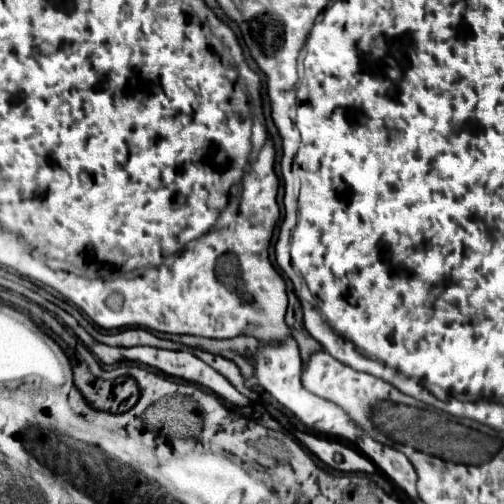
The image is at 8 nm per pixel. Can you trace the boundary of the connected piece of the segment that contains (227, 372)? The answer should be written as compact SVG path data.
M174 342L174 344L178 344L178 350L175 351L189 350L194 356L198 356L200 360L204 360L208 366L212 366L214 370L218 370L234 388L238 388L238 392L242 392L242 394L248 396L250 400L254 398L254 392L246 388L246 384L244 384L244 380L242 380L242 376L240 376L240 372L238 372L238 366L236 366L234 362L230 362L230 360L226 360L226 358L222 358L222 356L214 356L214 354L202 352L202 350L198 350L198 348L188 348L177 342Z

